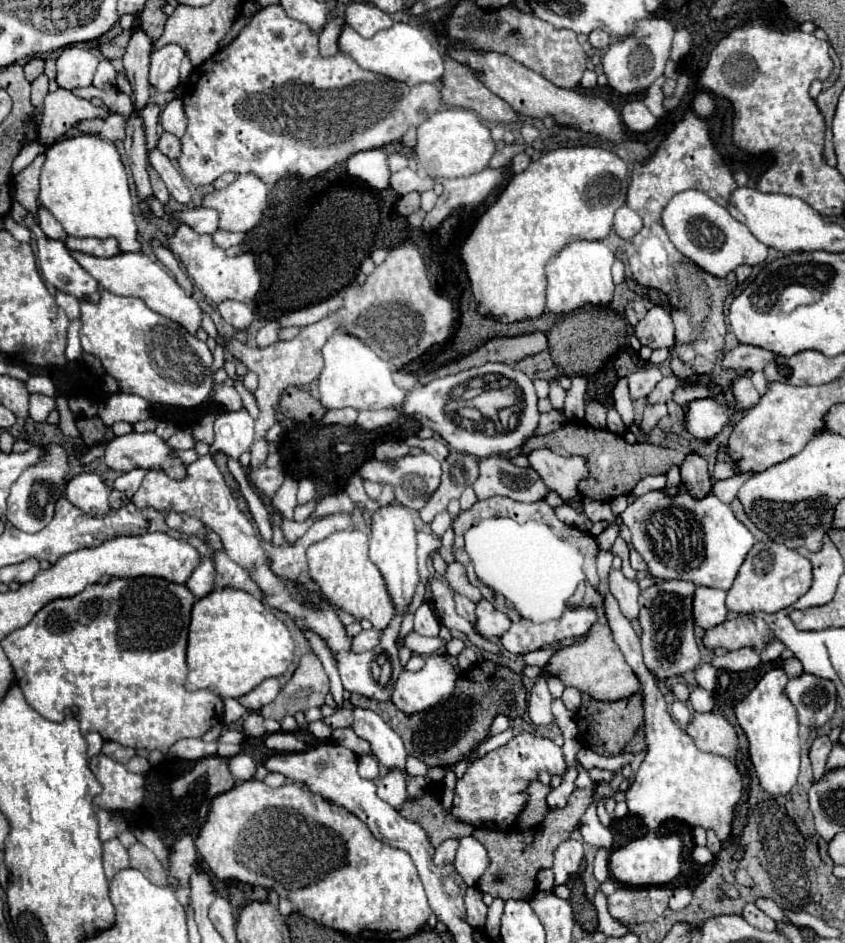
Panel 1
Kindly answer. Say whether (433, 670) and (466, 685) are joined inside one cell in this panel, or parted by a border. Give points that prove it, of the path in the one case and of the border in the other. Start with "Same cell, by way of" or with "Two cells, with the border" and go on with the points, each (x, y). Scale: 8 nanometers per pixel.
Two cells, with the border (391, 701), (404, 713), (421, 713), (438, 705), (438, 703), (446, 700), (447, 696), (455, 692), (455, 684), (459, 679), (460, 673)

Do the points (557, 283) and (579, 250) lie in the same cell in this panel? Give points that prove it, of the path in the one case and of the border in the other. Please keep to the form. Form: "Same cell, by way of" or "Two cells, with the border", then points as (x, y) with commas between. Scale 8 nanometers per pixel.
Same cell, by way of (562, 265)

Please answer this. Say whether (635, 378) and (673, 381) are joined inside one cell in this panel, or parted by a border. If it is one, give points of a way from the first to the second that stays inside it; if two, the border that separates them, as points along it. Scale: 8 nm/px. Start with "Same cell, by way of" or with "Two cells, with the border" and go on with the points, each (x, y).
Two cells, with the border (645, 400), (665, 376)

